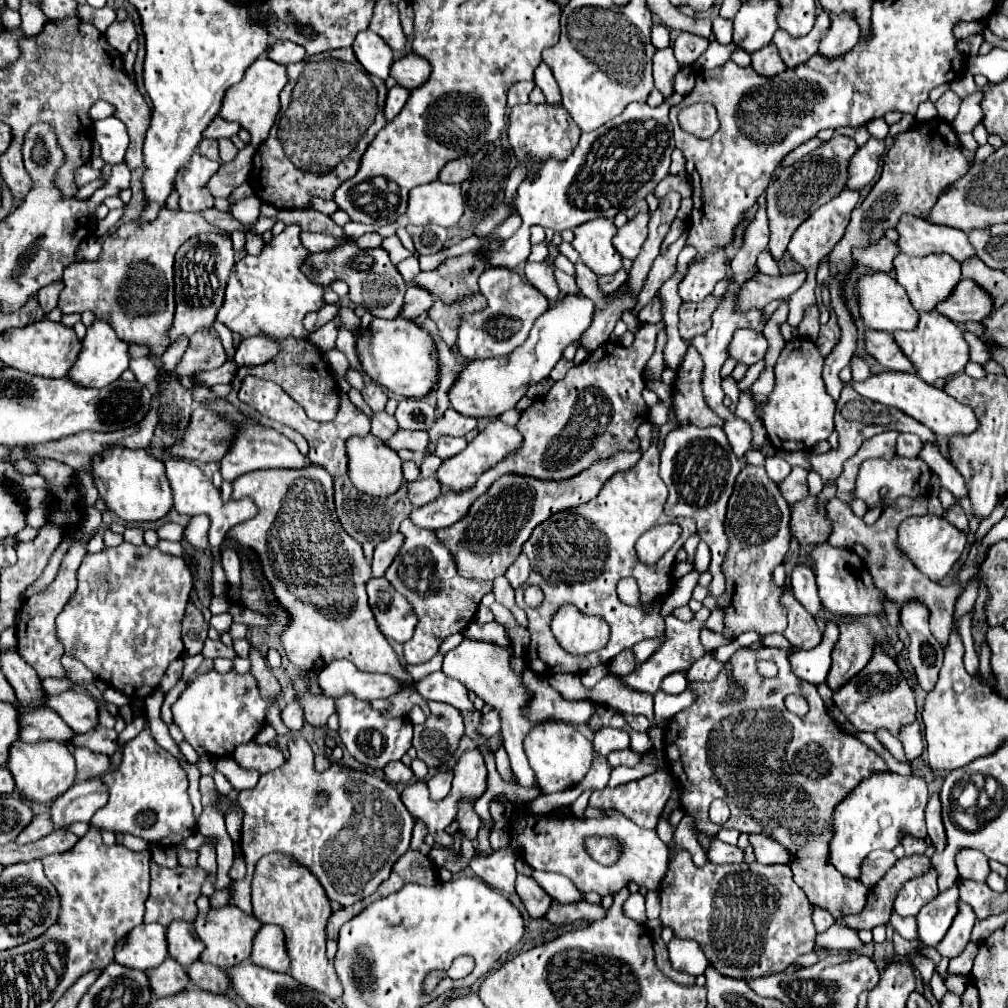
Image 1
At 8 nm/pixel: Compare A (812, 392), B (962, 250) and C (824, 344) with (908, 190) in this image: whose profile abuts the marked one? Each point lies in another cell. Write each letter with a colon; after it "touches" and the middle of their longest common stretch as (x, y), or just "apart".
A: touches (824, 383)
B: touches (909, 213)
C: touches (839, 327)

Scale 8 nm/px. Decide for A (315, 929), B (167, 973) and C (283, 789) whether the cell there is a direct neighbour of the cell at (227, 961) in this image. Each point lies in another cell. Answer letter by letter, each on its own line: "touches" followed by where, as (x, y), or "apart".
A: touches (257, 918)
B: apart
C: touches (241, 909)

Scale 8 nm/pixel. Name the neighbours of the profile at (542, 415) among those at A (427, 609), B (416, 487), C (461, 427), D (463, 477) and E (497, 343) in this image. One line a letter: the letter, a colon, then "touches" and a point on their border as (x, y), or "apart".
A: touches (418, 525)
B: touches (430, 501)
C: apart
D: touches (493, 466)
E: apart

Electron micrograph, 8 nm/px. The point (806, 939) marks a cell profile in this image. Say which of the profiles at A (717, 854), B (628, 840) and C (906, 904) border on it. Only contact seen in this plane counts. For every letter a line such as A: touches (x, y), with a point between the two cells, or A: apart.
A: touches (725, 863)
B: touches (664, 875)
C: apart

